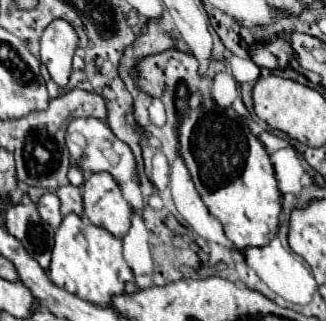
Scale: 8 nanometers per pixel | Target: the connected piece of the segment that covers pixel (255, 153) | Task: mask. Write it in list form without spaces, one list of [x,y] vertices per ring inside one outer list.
[[[184,81],[178,83],[174,103],[176,103],[176,115],[180,119],[178,135],[180,135],[180,155],[186,161],[186,167],[192,175],[192,181],[212,211],[216,219],[224,225],[224,231],[228,239],[234,243],[234,247],[242,253],[244,247],[254,245],[262,247],[270,243],[276,237],[278,231],[278,219],[282,211],[282,193],[278,189],[278,181],[274,175],[274,167],[270,161],[268,151],[260,143],[260,139],[246,127],[246,123],[240,117],[230,117],[222,109],[206,109],[206,107],[190,107],[188,101],[188,87]]]

